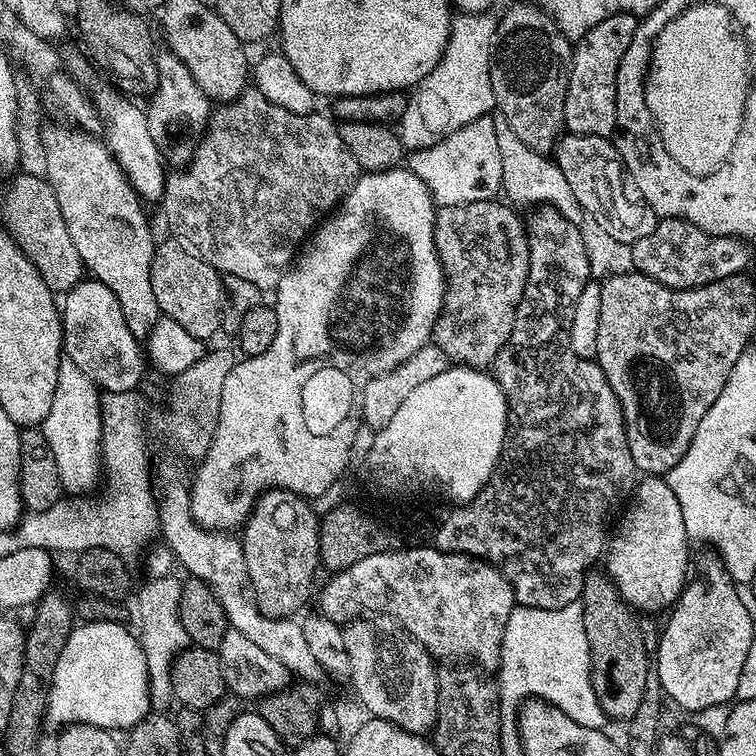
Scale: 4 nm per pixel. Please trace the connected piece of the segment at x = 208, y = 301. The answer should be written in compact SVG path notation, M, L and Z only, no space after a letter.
M175 239L157 243L156 252L152 256L150 266L150 286L154 286L154 298L158 302L161 313L174 319L186 328L194 339L210 341L212 335L221 331L222 309L222 276L215 268L210 267L200 255L193 252L187 244Z

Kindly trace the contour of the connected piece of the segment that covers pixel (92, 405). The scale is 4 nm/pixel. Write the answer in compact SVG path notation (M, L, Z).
M82 370L64 372L64 376L58 376L58 386L54 386L54 402L50 402L50 414L46 414L42 431L46 442L50 442L50 450L54 450L54 460L58 462L60 486L65 493L88 494L96 483L97 485L101 483L101 399L101 389Z

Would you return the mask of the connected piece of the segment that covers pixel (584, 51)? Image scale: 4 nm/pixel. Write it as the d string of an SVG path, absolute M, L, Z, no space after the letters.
M619 12L598 22L598 26L594 26L586 35L575 41L564 99L564 126L569 133L578 136L611 137L616 128L618 66L624 63L626 50L637 31L637 17L628 12Z

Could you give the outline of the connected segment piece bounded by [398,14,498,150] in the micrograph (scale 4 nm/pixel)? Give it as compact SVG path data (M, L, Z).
M460 14L452 21L450 38L438 66L426 74L414 91L408 96L408 105L398 121L398 135L405 149L415 150L430 148L439 140L454 134L460 127L489 115L496 108L494 90L490 82L490 66L492 65L492 49L496 39L497 17L492 14L467 15Z

